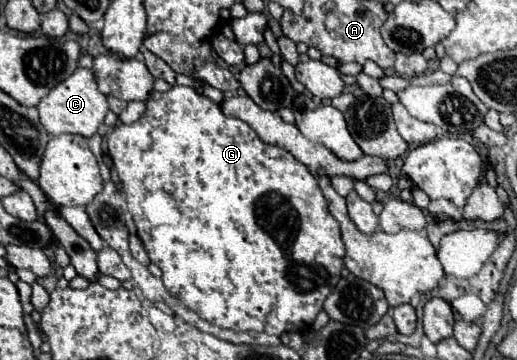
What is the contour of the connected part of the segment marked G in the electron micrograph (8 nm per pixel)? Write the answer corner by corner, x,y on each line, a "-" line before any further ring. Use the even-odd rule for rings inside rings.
173,86
169,92
153,92
147,100
145,116
129,126
125,126
125,124
117,126
107,138
107,148
109,148
109,156
113,158
115,168
119,172
119,178
125,184
123,190
127,194
129,212
137,226
137,236
141,238
143,248
147,250
147,256
151,258
151,262
161,268
161,272
163,272
161,278
163,278
163,284
169,290
169,294
177,296
183,304
187,304
191,310
195,310
203,320
207,320
215,326
221,326
221,328
267,332
267,334
275,334
275,336
281,336
283,332
303,332
303,330
311,328
315,316
323,310
325,298
331,294
331,290
335,288
335,284
339,280
345,248
341,242
339,222
331,216
331,212
327,208
327,200
317,184
317,178
301,162
297,162
287,150
283,150
279,146
263,144
249,124
245,124
239,118
225,116
219,110
219,104
197,94
195,88
189,88
189,86
-
165,188
173,188
171,196
179,202
181,220
177,226
157,226
155,228
143,214
141,202
149,192
165,190

